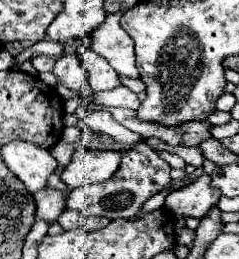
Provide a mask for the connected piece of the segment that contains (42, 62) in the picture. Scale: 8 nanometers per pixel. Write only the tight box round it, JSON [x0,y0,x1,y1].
[32,56,54,72]

